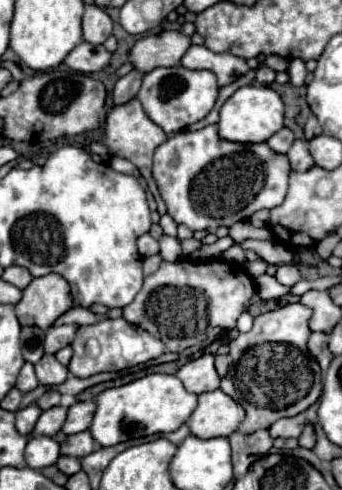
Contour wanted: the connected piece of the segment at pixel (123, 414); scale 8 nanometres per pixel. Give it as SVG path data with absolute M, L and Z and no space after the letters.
M152 373L128 385L102 391L96 397L96 405L98 409L94 413L90 433L98 445L110 447L110 445L136 439L136 437L176 431L182 423L186 423L186 419L196 409L198 395L188 393L176 375Z

